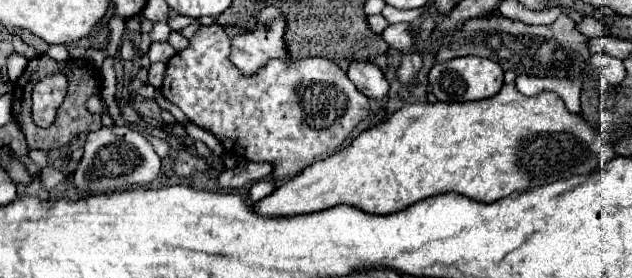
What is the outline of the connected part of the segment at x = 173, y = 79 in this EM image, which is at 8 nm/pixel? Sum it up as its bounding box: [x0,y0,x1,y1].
[160,24,370,180]

